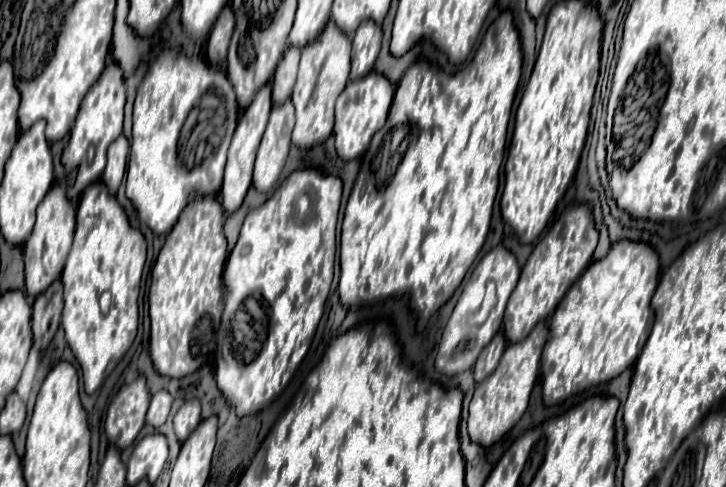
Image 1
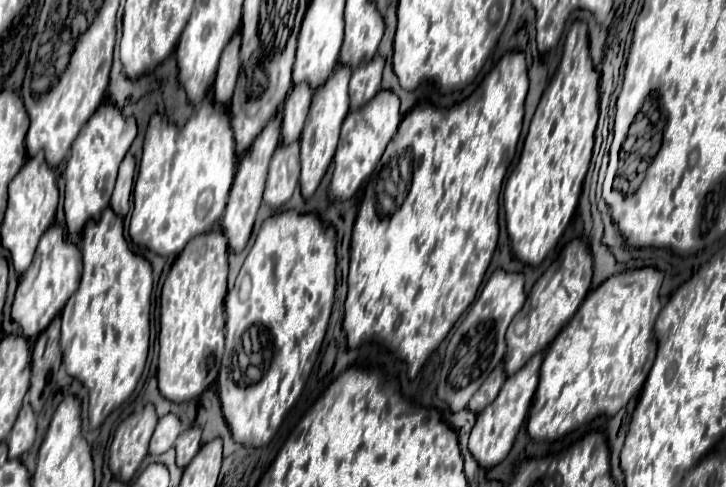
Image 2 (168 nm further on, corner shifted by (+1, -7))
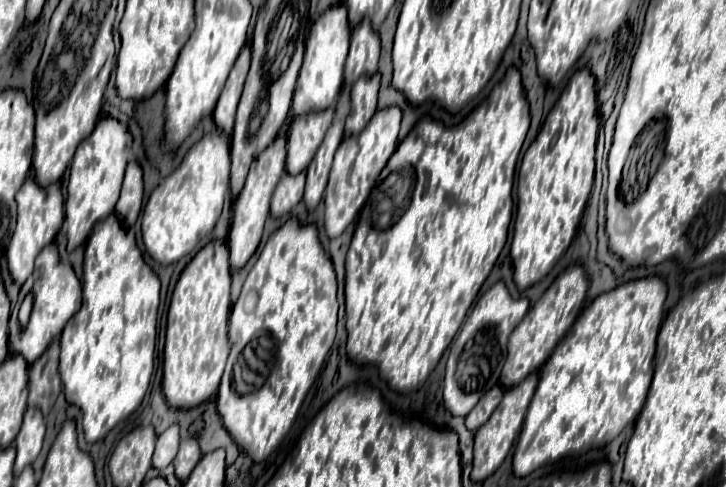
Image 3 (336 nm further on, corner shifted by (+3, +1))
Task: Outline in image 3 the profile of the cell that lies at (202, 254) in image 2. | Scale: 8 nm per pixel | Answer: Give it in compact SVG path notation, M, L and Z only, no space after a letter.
M225 242L205 244L181 272L167 312L163 350L163 394L173 408L193 408L209 400L217 388L229 356L227 320L231 312L231 268Z

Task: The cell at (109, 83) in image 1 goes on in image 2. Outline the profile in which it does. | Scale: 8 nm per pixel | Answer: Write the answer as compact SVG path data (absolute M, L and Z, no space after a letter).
M111 102L97 108L91 120L83 126L81 134L71 146L71 156L65 170L65 220L69 234L81 234L89 220L99 220L103 210L109 206L119 164L123 162L127 150L137 136L137 124L133 118L125 118Z

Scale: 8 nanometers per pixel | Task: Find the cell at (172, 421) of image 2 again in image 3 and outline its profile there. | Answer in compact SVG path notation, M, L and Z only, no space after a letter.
M171 424L163 434L157 436L155 452L153 452L153 466L155 468L165 468L167 464L173 462L179 446L179 426Z

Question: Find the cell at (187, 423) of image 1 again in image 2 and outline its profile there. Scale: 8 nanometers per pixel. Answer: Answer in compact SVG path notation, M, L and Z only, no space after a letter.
M189 428L189 430L181 432L181 436L175 442L177 466L183 470L195 458L199 448L201 448L201 430L199 428Z

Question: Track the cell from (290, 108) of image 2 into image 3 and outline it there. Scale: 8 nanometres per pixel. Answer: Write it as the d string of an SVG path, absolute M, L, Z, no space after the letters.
M331 110L307 112L305 116L297 116L289 124L287 136L287 172L297 174L307 170L313 154L325 138L333 114Z

